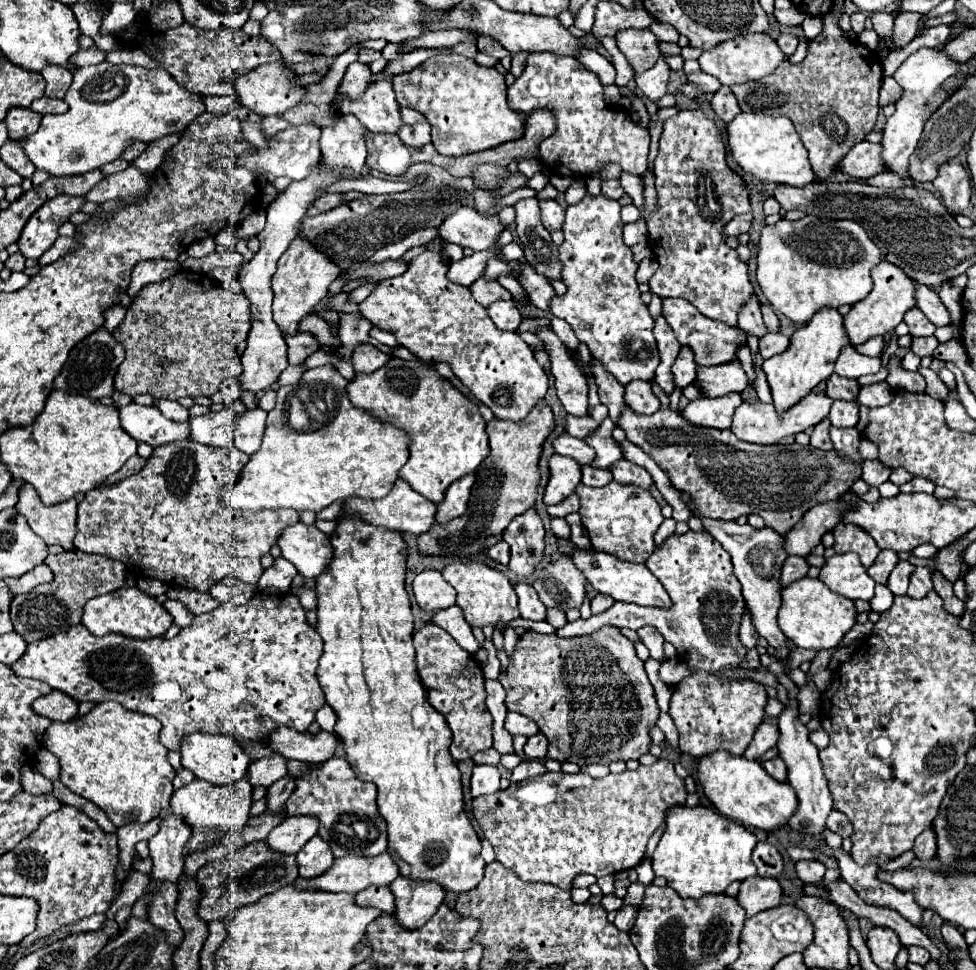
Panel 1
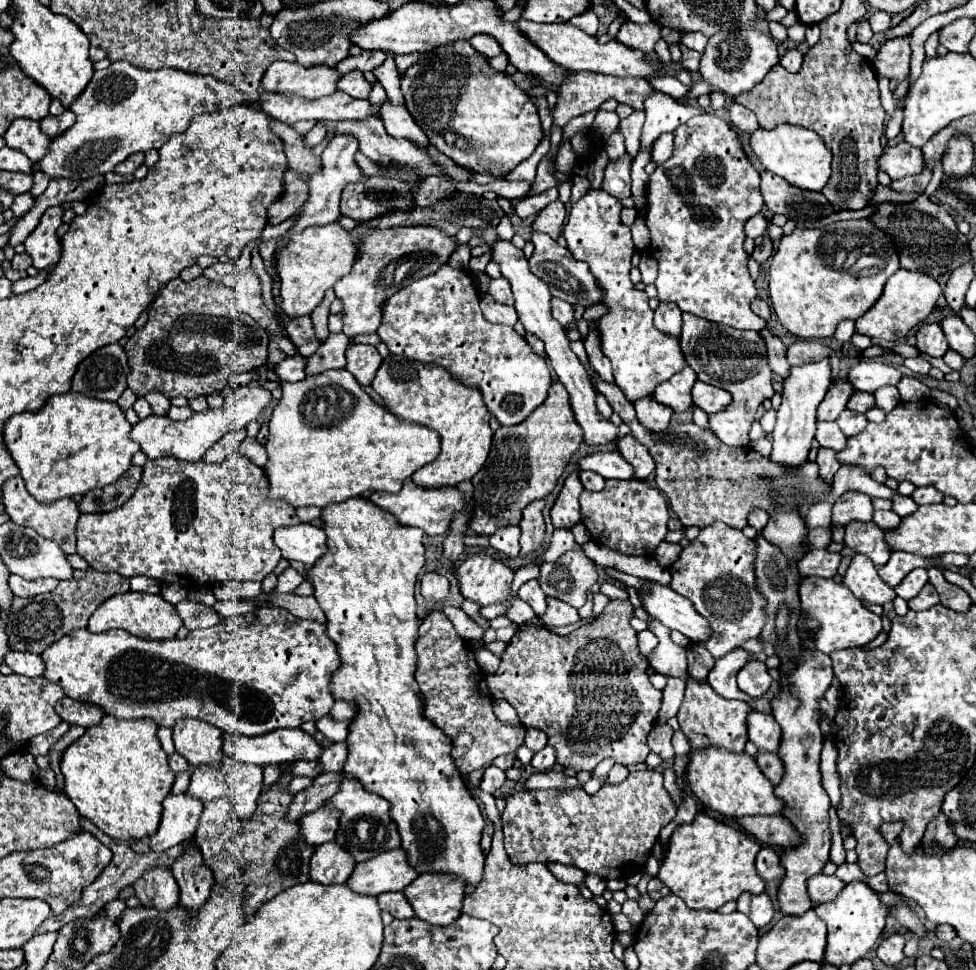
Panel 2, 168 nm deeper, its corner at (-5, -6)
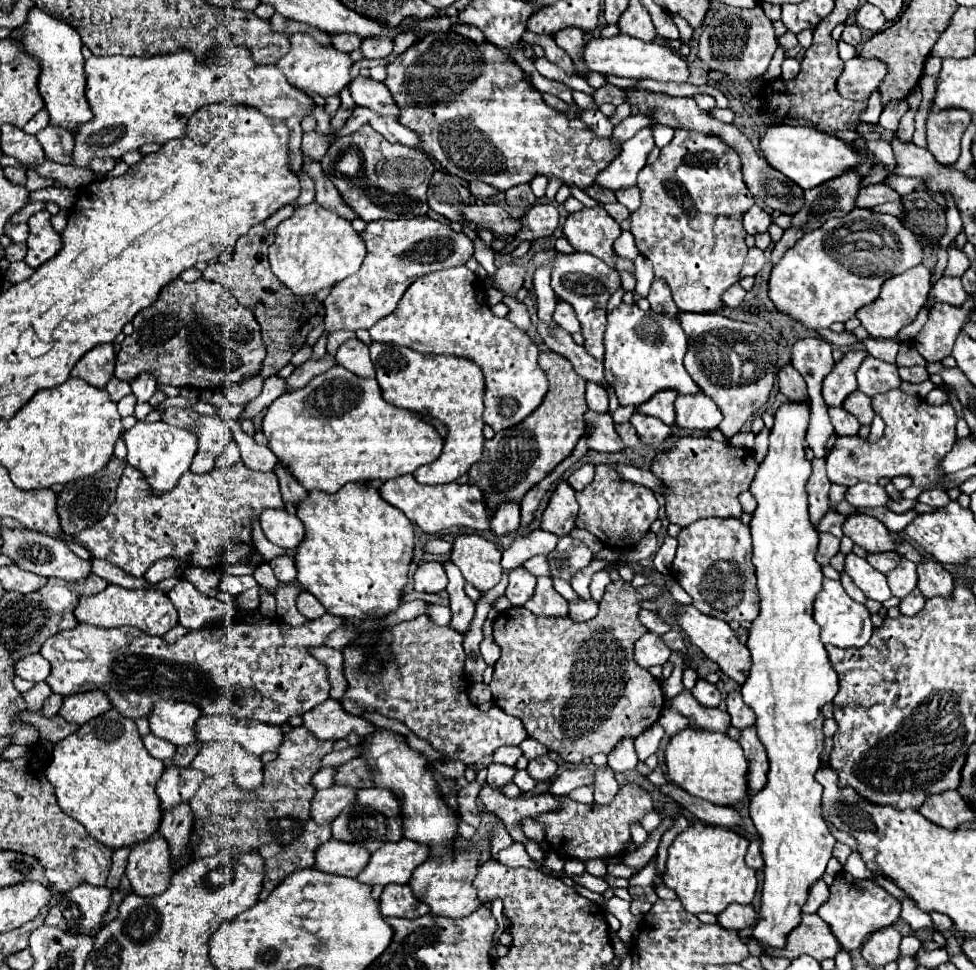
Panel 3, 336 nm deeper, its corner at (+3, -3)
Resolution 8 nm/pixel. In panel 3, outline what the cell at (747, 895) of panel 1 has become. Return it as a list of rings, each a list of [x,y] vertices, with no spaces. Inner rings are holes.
[[[732,903],[718,915],[718,925],[728,931],[742,931],[756,923],[756,913],[752,905],[738,905]]]

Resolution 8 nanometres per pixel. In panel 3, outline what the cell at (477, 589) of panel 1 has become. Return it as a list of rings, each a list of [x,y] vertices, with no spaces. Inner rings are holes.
[[[458,535],[452,543],[450,561],[480,593],[486,593],[500,583],[500,551],[482,535]]]

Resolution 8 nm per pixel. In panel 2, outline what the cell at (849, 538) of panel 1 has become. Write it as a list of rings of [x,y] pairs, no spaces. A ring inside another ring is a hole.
[[[850,522],[844,534],[844,546],[856,554],[868,556],[876,568],[882,568],[890,556],[890,550],[882,538],[882,528],[874,522]]]

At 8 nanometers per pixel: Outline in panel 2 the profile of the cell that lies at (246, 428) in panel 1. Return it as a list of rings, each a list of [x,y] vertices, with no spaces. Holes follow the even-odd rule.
[[[246,438],[244,442],[242,442],[242,446],[240,446],[240,452],[244,454],[244,456],[248,456],[256,466],[264,466],[264,462],[266,462],[266,448],[256,440],[256,438]]]

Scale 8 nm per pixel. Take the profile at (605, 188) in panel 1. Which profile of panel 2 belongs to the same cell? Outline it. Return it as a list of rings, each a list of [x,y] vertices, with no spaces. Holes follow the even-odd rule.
[[[624,154],[618,162],[606,166],[602,188],[608,194],[616,196],[618,200],[624,200],[624,198],[632,196],[632,192],[630,192],[630,164],[632,164],[630,156]]]

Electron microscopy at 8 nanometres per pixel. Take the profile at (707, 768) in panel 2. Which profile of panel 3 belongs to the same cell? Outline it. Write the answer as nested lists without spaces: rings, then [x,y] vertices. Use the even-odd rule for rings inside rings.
[[[686,727],[668,741],[664,761],[668,779],[694,797],[712,801],[716,805],[730,805],[748,797],[744,779],[748,763],[744,759],[744,753],[740,751],[740,745],[726,733]]]

